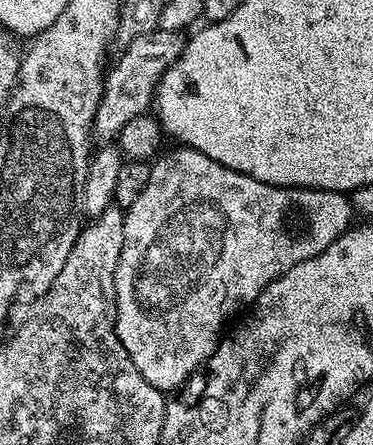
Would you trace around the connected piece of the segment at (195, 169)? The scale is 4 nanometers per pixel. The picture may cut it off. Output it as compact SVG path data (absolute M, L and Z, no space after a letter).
M179 145L176 148L176 151L165 152L166 150L164 150L151 163L149 181L145 185L145 189L141 189L141 197L137 197L137 201L133 201L133 205L126 208L123 221L125 241L115 270L115 328L117 329L117 337L121 337L121 345L125 345L125 353L129 353L133 365L137 365L137 373L141 373L141 377L145 377L145 381L149 381L149 385L153 385L157 390L164 393L171 393L182 387L192 375L206 364L219 345L227 318L234 311L240 310L239 312L242 312L244 308L254 303L255 299L274 279L281 277L293 265L297 265L309 257L317 257L317 253L329 249L329 245L333 245L333 241L337 241L337 237L346 233L353 223L351 200L342 191L319 191L315 187L278 187L272 183L257 181L251 175L229 169L225 165L213 161L213 157L205 157L205 153L192 147Z

